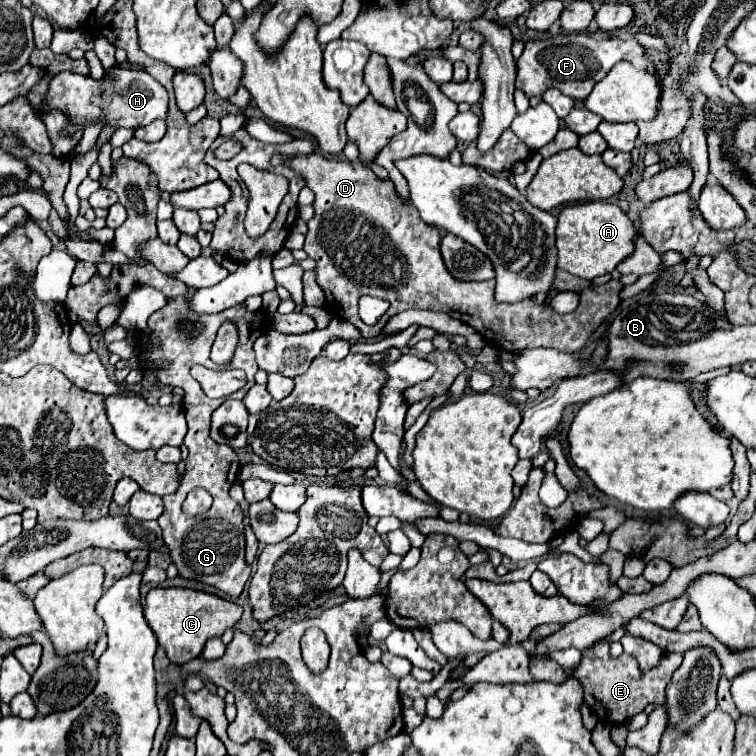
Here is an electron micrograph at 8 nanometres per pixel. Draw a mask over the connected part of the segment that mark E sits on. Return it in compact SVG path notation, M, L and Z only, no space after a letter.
M607 642L597 644L595 652L585 652L581 664L575 670L575 676L581 680L581 684L585 688L585 704L589 704L591 708L603 706L607 710L609 722L613 722L613 724L627 722L631 716L643 712L643 708L649 702L655 706L663 704L665 684L669 682L669 678L673 676L673 670L677 670L683 660L681 654L665 654L659 666L655 666L647 672L641 672L631 656L621 654L617 658L609 658L607 654L609 654Z

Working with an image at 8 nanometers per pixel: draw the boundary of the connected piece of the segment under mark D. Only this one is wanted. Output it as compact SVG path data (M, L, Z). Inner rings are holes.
M277 154L271 158L271 164L285 164L297 170L297 174L305 178L305 186L313 190L315 216L307 222L309 232L303 250L317 262L317 282L325 290L327 298L325 308L331 316L349 320L365 338L377 336L385 322L401 310L429 308L459 318L485 338L493 338L495 346L509 352L525 348L575 352L585 346L589 334L595 330L595 322L601 322L601 314L611 314L619 306L617 294L623 288L619 280L609 280L603 286L591 286L589 282L583 282L563 270L557 270L555 274L555 288L581 292L581 302L575 312L559 316L549 308L549 304L539 306L535 300L499 304L493 298L493 280L461 282L447 272L439 254L439 230L421 222L413 204L405 204L397 198L393 182L379 180L359 162L335 160L321 154ZM363 294L391 304L373 326L367 326L357 312L359 298Z

